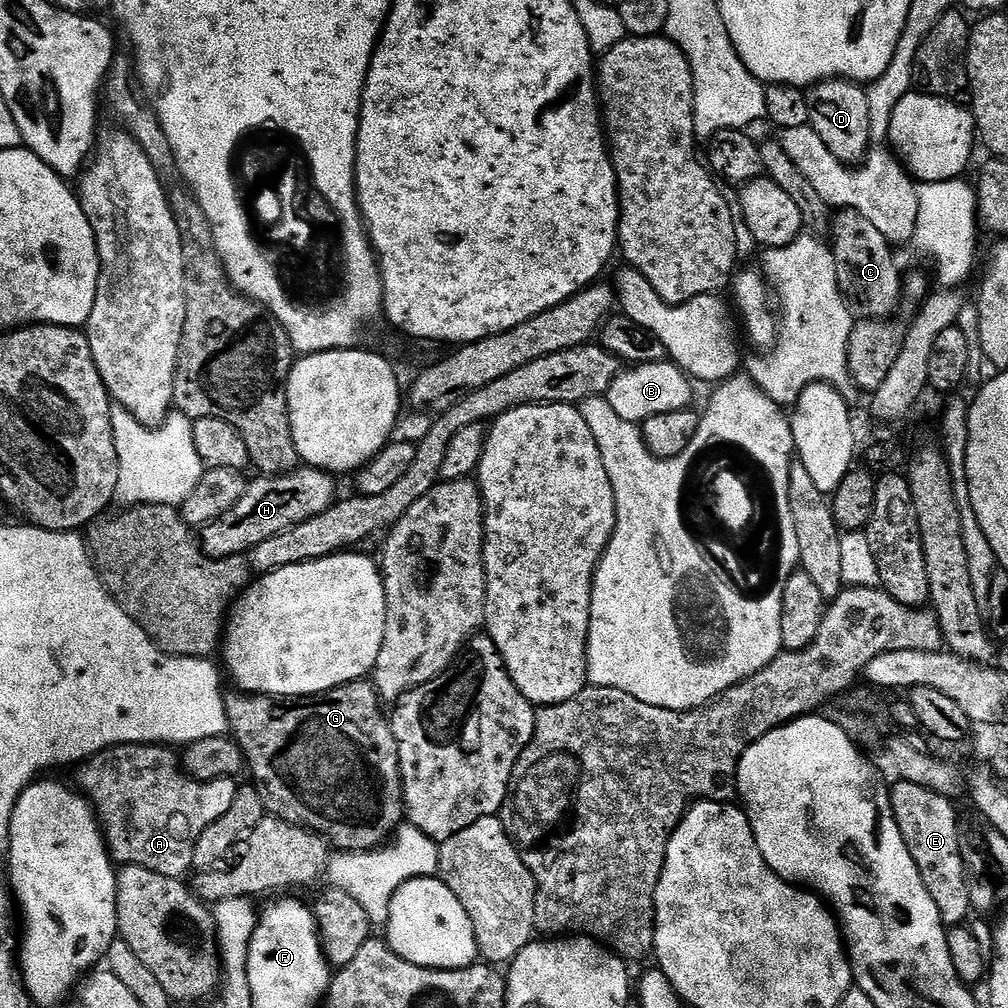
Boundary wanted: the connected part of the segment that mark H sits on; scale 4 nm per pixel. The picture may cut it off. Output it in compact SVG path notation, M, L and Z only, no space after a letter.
M307 466L297 467L295 472L287 472L284 476L260 476L249 483L246 494L222 514L214 522L210 522L199 533L200 546L210 558L226 558L227 556L244 556L258 542L266 542L266 538L274 538L274 534L282 534L282 530L290 530L290 526L298 526L298 522L306 522L306 518L314 518L322 514L337 499L336 484L329 473L321 468Z

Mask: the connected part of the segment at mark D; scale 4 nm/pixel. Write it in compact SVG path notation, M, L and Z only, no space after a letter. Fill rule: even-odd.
M822 80L807 89L808 105L810 106L810 127L822 142L826 142L826 150L834 154L844 164L859 165L873 147L874 141L870 134L870 102L867 91L854 80Z

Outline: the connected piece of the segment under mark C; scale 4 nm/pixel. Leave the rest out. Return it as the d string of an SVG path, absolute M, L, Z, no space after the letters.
M840 210L830 220L830 247L840 273L840 290L853 317L860 320L886 320L902 304L902 271L892 257L893 245L874 230L857 212Z

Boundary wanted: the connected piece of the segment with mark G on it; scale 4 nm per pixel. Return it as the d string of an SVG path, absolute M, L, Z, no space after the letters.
M367 679L351 680L349 684L331 688L329 692L319 692L316 696L301 696L299 698L253 696L239 690L232 690L225 695L224 705L228 711L228 727L231 739L235 740L242 750L247 771L249 773L252 771L253 778L251 777L251 779L254 781L254 787L260 792L264 811L267 815L277 816L280 820L317 832L328 841L333 849L342 852L369 852L371 848L381 847L400 827L406 813L404 811L404 783L400 777L398 746L392 733L392 725L386 719L385 712L383 714L380 710L382 701L376 693L375 684Z

